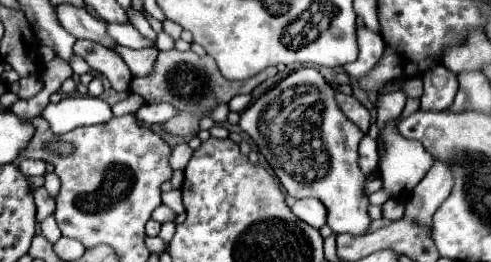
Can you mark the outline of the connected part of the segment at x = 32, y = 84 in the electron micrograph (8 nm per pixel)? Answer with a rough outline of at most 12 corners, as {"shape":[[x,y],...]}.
{"shape":[[39,76],[21,78],[19,98],[35,96],[43,88]]}

